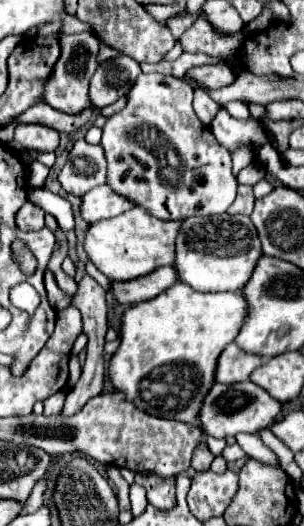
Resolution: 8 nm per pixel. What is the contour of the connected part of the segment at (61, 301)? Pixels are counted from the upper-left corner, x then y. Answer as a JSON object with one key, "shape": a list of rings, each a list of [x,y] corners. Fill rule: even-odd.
{"shape":[[[46,270],[44,284],[46,284],[46,292],[48,292],[48,302],[50,302],[50,306],[56,308],[56,312],[60,312],[60,310],[64,310],[64,308],[70,306],[72,296],[64,294],[64,292],[58,288],[58,284],[56,284],[56,280],[54,280],[54,274],[52,274],[50,270]]]}

